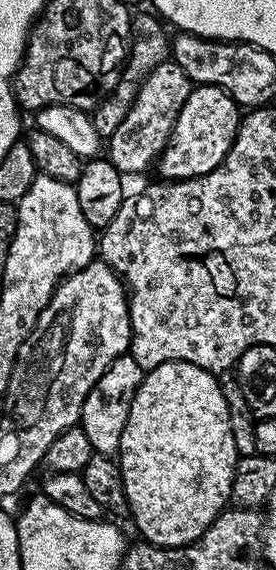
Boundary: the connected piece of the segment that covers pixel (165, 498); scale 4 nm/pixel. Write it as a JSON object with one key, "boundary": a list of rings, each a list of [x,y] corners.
{"boundary":[[[165,362],[154,370],[145,371],[142,384],[132,402],[126,428],[122,433],[122,439],[116,451],[116,461],[122,467],[128,514],[134,517],[134,526],[142,533],[139,535],[154,546],[176,548],[177,546],[190,546],[193,542],[199,541],[202,533],[218,519],[218,515],[227,509],[228,503],[231,501],[234,493],[234,469],[240,455],[236,448],[236,440],[232,436],[230,405],[226,399],[226,390],[218,381],[219,379],[210,371],[200,368],[196,364]]]}

